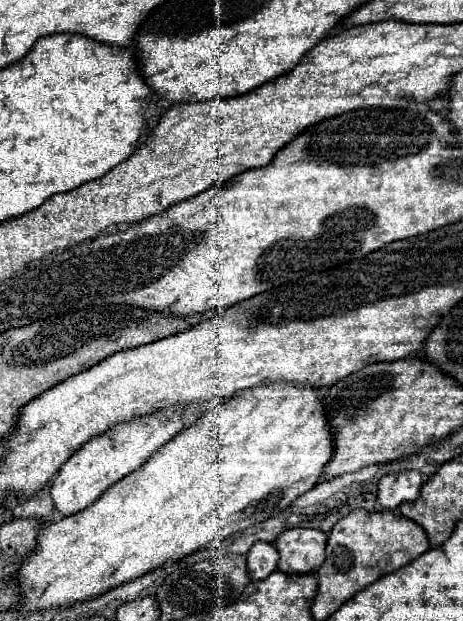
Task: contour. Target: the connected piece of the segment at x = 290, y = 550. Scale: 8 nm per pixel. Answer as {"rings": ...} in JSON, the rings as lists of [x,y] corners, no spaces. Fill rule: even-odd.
{"rings":[[[292,528],[278,536],[278,570],[286,574],[310,574],[324,564],[328,536],[322,530]]]}

